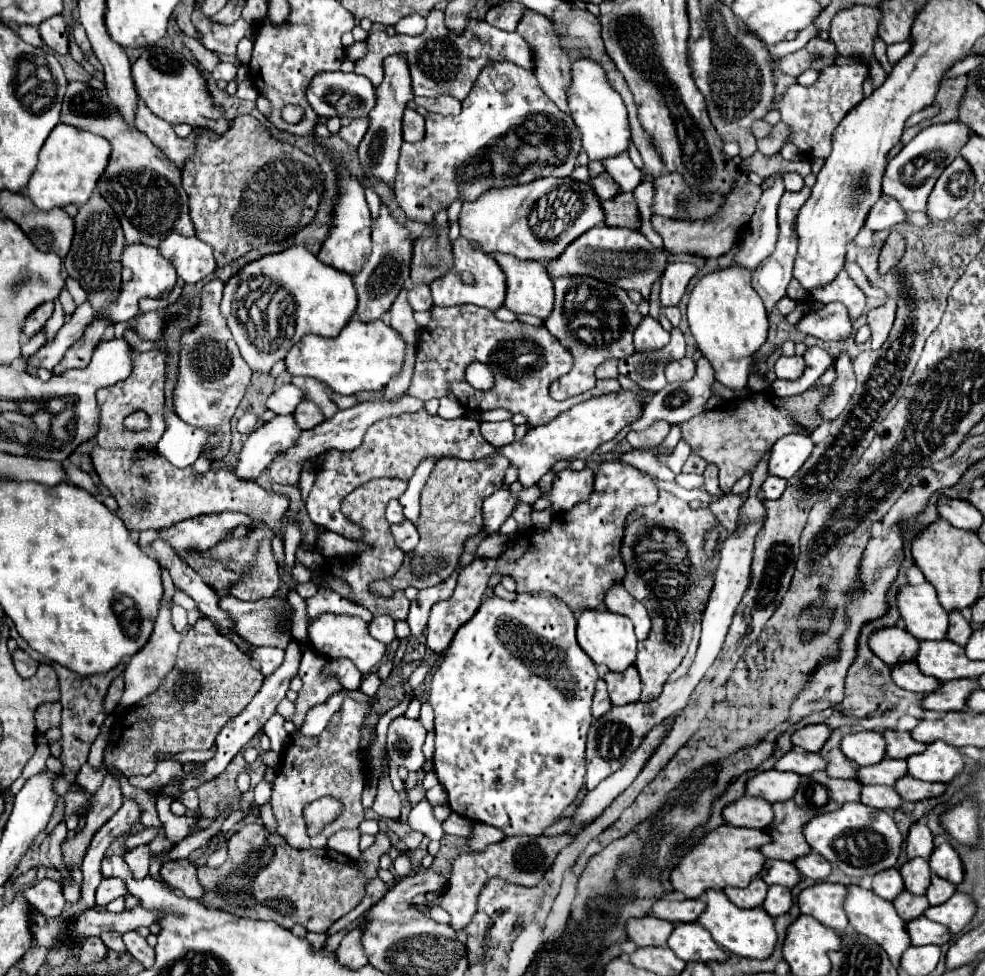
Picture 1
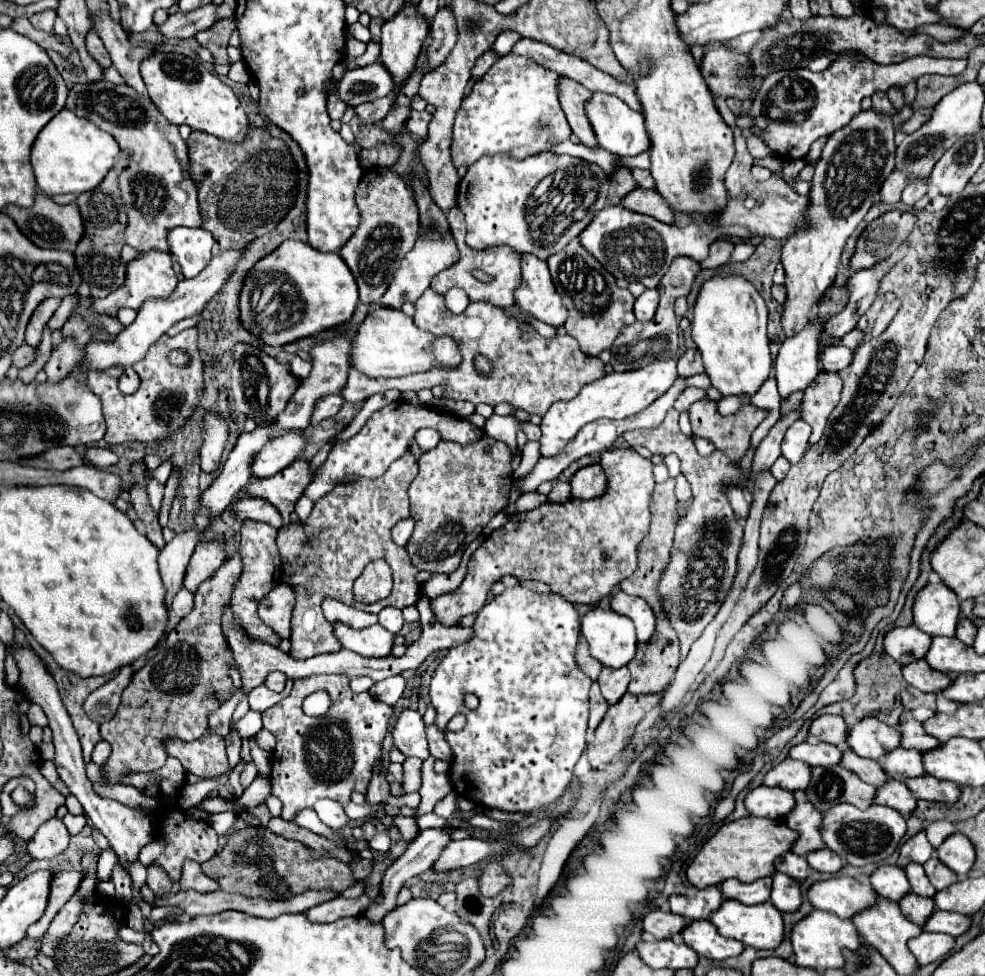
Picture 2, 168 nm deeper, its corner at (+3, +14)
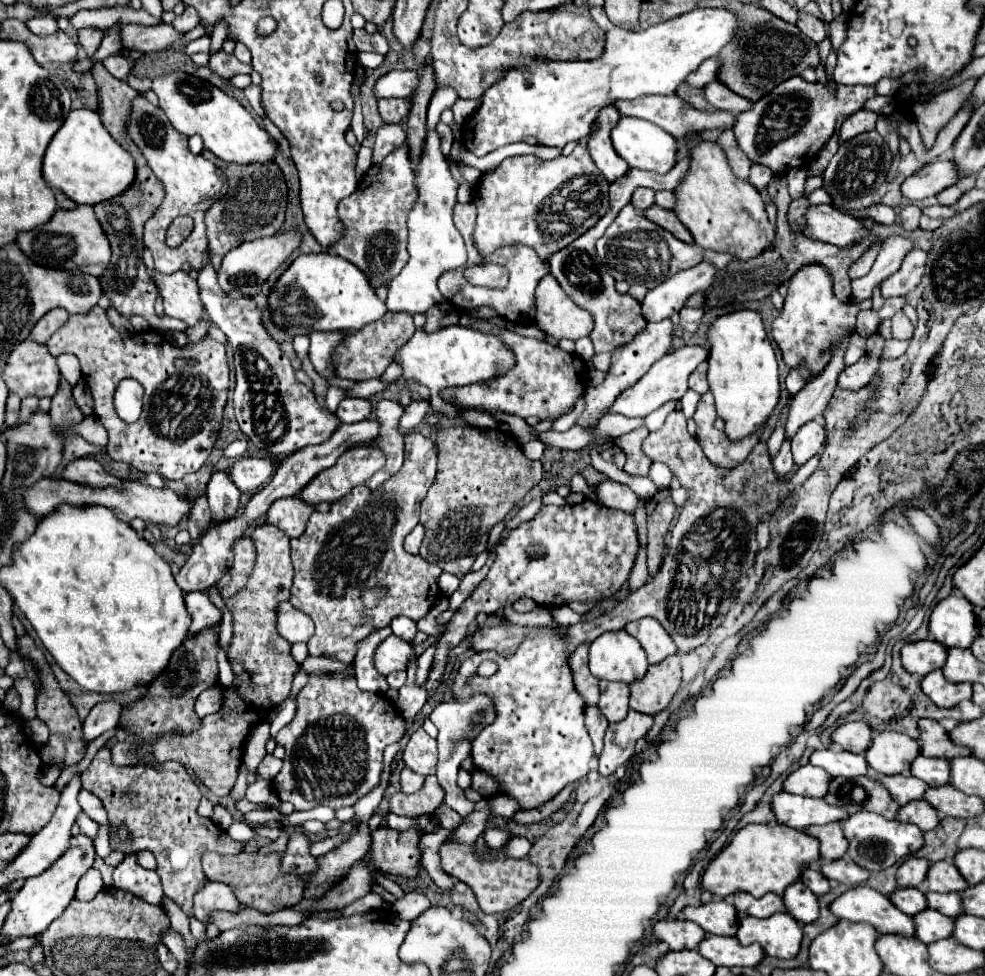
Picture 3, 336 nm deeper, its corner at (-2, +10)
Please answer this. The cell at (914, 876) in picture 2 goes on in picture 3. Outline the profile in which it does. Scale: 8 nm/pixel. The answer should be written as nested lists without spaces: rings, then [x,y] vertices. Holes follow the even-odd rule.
[[[926,892],[926,898],[928,898],[928,906],[932,910],[938,910],[944,916],[958,918],[958,916],[964,914],[962,896],[958,892],[956,894],[928,894]]]

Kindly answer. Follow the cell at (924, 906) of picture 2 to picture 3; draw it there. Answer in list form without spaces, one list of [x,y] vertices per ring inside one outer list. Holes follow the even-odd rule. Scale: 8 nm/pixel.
[[[930,908],[924,910],[924,914],[918,914],[914,922],[916,922],[916,936],[924,944],[932,944],[936,940],[950,938],[954,932],[954,920]]]

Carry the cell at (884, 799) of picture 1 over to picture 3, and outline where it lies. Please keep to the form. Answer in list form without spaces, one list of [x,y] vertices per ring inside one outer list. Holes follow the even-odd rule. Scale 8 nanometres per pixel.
[[[920,800],[920,802],[910,802],[908,806],[902,806],[898,820],[908,822],[908,824],[916,824],[922,832],[928,832],[940,824],[942,816],[926,800]]]

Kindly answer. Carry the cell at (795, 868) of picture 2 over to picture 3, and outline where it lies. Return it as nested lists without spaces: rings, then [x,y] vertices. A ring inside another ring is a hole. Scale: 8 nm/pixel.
[[[812,868],[804,870],[804,874],[800,874],[800,880],[802,880],[816,896],[822,896],[822,894],[826,894],[826,892],[830,890],[830,880],[824,878],[822,872],[818,872],[818,870],[812,870]]]

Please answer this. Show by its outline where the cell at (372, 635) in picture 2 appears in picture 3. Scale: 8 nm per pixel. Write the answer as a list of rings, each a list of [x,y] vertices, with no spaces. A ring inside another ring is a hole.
[[[392,634],[378,646],[378,650],[374,654],[374,666],[382,676],[388,676],[392,672],[406,670],[408,662],[414,658],[416,658],[416,652],[414,652],[412,644],[400,640]]]

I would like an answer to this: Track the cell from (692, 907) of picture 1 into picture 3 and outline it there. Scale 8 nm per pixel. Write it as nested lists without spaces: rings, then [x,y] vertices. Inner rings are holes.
[[[712,900],[702,906],[684,908],[684,918],[700,924],[708,934],[736,936],[738,912],[726,900]]]

